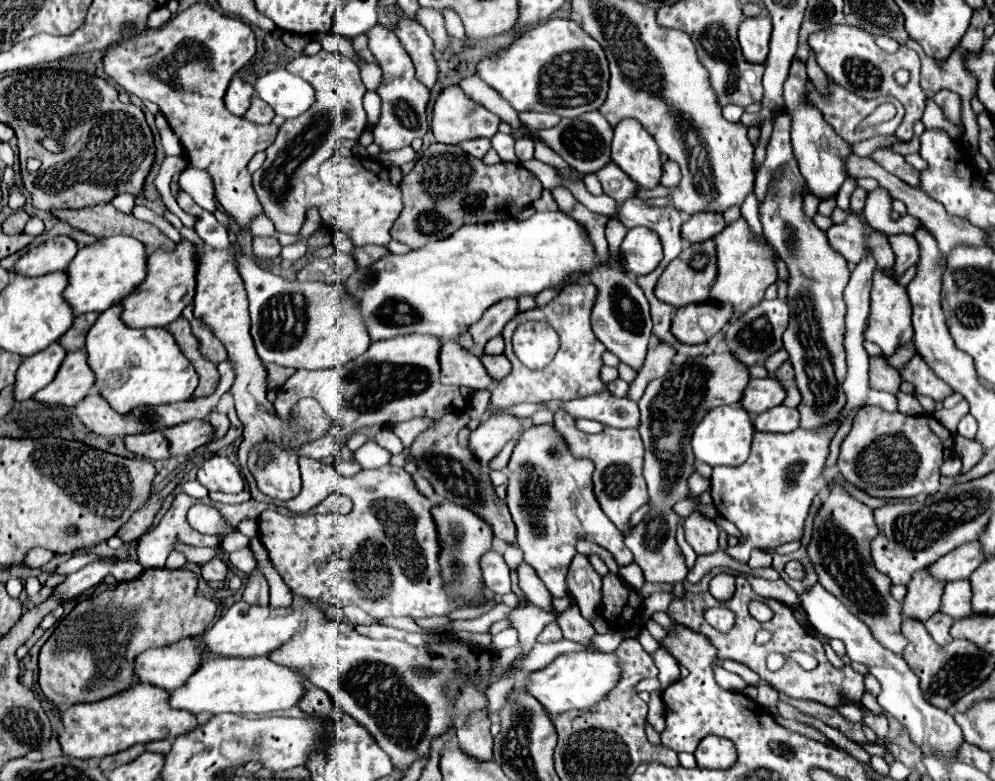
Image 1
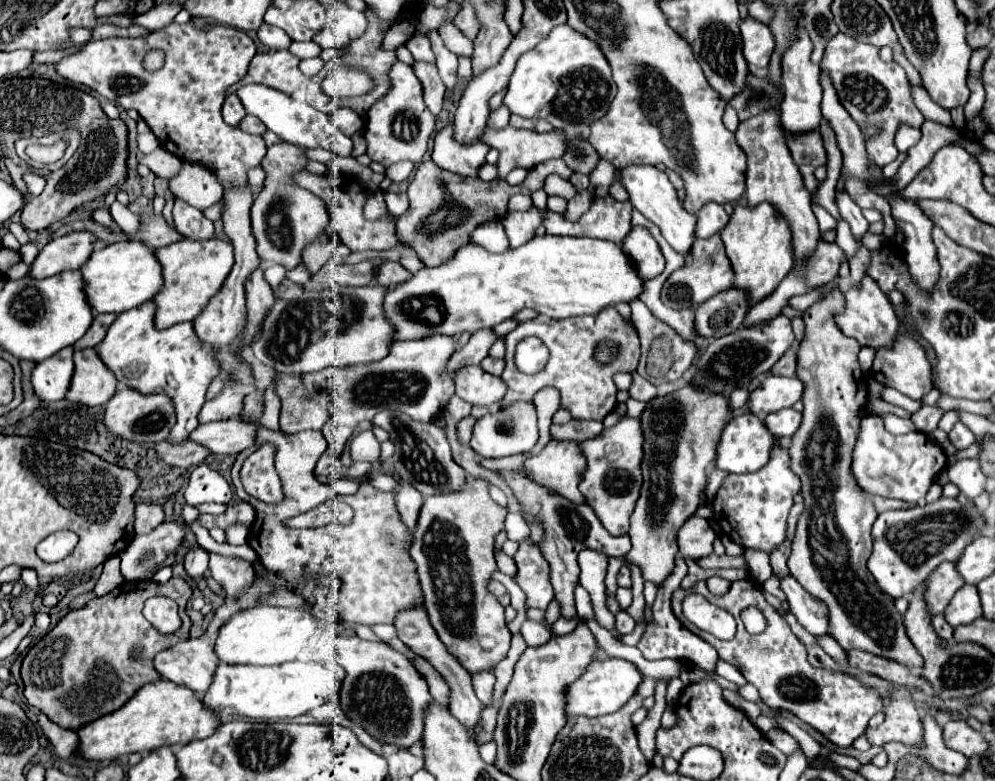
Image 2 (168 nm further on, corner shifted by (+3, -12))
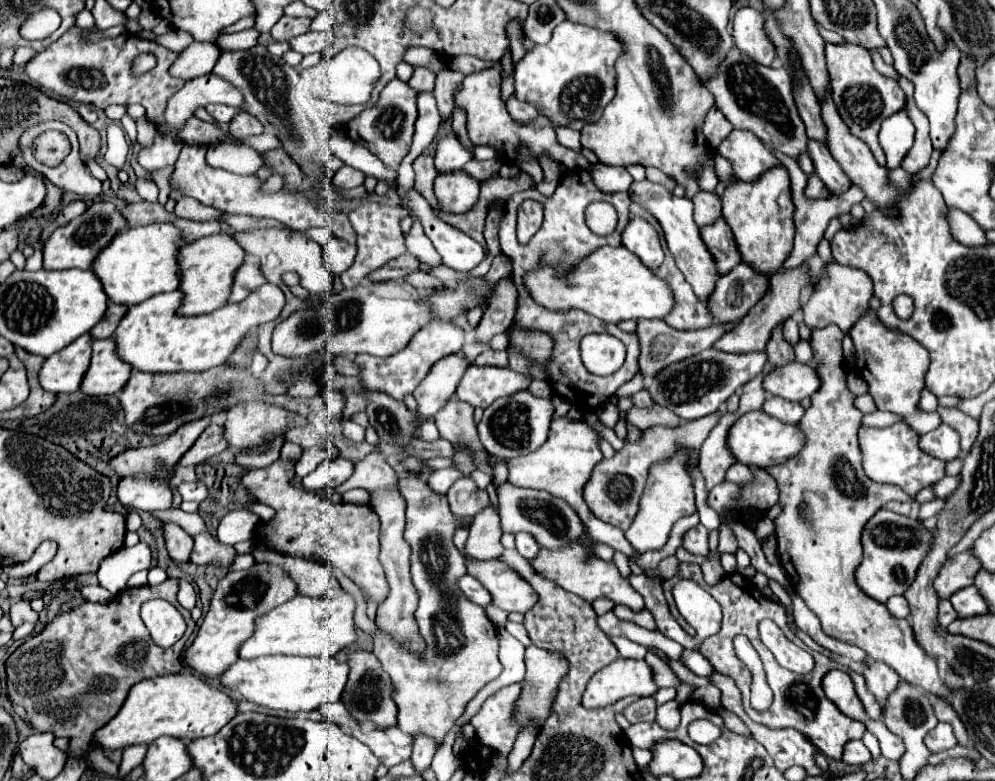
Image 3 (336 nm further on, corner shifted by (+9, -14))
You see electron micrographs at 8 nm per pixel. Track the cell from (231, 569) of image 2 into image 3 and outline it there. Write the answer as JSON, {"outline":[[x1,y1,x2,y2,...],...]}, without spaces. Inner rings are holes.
{"outline":[[201,533,193,537,195,547,191,551,191,563,195,565,213,565,223,571,231,571,235,561,235,549,231,545,223,545,213,539,209,533]]}

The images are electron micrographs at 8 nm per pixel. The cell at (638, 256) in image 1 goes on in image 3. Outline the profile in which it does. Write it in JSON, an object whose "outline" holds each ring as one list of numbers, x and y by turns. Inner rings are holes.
{"outline":[[635,217,623,231,623,247,635,253,645,267,657,269,663,263,663,249,657,231,643,219]]}

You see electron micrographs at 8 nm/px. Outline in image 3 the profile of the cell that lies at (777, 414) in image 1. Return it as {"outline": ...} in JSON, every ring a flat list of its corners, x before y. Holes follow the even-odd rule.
{"outline":[[769,397,765,401,763,411,767,411,767,415,771,415,771,417,775,417,787,425,797,425,805,413,799,403,791,403,785,399,775,399,775,397]]}

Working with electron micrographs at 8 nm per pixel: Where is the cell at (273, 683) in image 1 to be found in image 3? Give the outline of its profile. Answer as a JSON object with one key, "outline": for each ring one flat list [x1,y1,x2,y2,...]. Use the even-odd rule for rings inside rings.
{"outline":[[339,651,335,657,329,657,329,655,321,655,321,657,289,657,289,655,271,655,271,657,251,659,251,661,243,661,243,659,239,659,239,661,235,661,235,663,233,663,233,665,231,665,231,667,229,667,223,675,221,675,221,687,223,687,223,689,227,689,227,691,237,691,237,689,239,689,239,693,241,693,247,701,251,701,251,703,255,703,255,705,261,705,261,707,265,707,265,709,273,709,273,711,287,711,287,713,313,711,313,709,319,709,319,705,323,705,323,703,337,702,339,701,339,697,341,697,341,691,343,691,345,681,347,681,347,663,337,658,340,654,341,651]]}

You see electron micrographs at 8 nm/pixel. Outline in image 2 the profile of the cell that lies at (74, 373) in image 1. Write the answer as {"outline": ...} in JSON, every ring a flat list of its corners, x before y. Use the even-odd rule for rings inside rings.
{"outline":[[97,349,75,351,75,375,71,389,67,391,69,401,83,405,103,405,117,391,117,379,113,371,97,357]]}

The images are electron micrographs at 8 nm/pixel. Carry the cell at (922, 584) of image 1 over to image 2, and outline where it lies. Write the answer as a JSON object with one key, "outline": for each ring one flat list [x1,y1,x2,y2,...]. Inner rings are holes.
{"outline":[[957,561,941,563,925,581,925,601,927,609,937,615,943,613,949,605,951,597,957,589,961,589,965,581,961,581,961,575,957,573]]}

